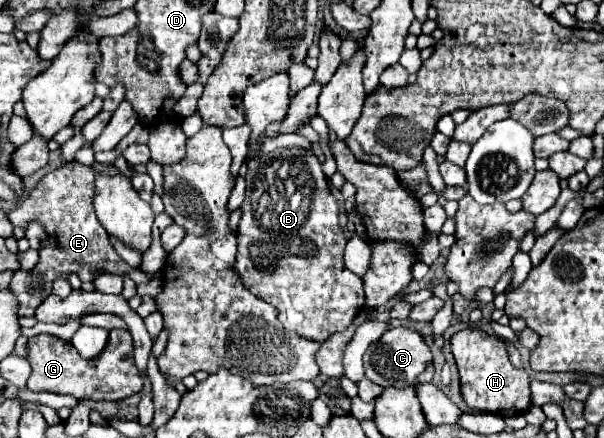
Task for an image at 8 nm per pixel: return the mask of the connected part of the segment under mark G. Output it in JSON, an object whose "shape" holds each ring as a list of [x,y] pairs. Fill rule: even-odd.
{"shape":[[[124,328],[110,330],[108,344],[100,358],[84,360],[74,350],[74,346],[64,344],[60,338],[50,334],[38,334],[28,338],[28,362],[32,366],[32,376],[28,378],[28,390],[34,392],[56,392],[70,394],[76,398],[90,400],[122,400],[132,394],[138,394],[142,388],[142,380],[138,368],[134,364],[132,354],[132,338]]]}

